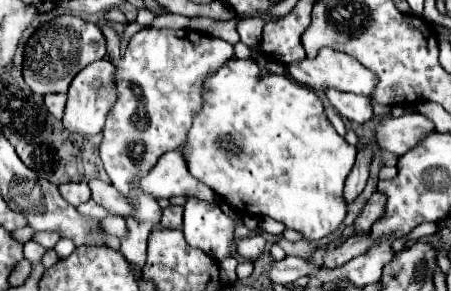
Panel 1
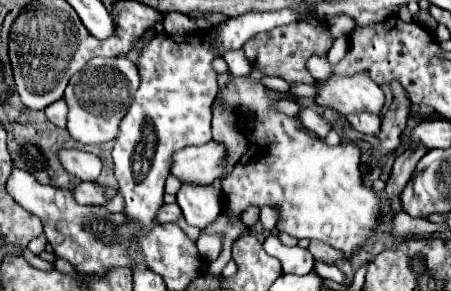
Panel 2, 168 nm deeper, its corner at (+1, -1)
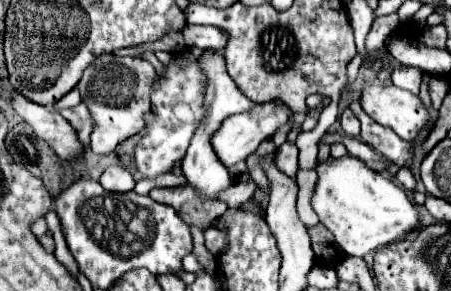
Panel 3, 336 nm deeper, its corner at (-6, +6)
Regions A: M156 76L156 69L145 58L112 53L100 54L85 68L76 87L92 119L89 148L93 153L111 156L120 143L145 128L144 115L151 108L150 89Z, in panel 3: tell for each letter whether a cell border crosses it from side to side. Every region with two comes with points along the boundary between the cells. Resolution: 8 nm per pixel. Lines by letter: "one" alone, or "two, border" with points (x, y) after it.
A: one

